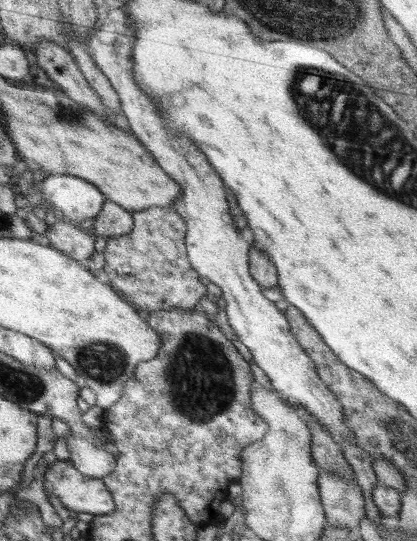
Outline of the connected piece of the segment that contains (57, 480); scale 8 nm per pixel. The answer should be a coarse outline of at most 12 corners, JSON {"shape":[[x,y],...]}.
{"shape":[[70,459],[50,464],[45,494],[67,509],[114,512],[104,481],[80,474]]}

